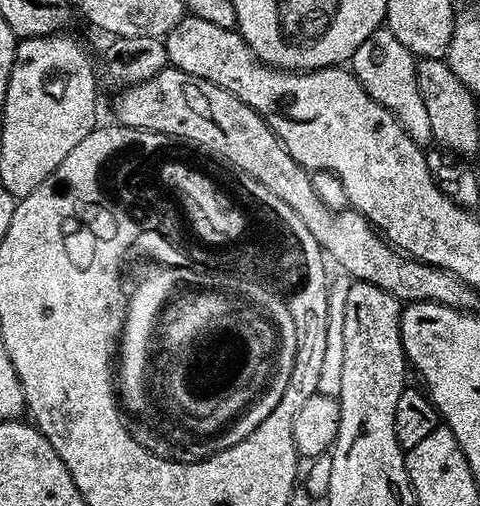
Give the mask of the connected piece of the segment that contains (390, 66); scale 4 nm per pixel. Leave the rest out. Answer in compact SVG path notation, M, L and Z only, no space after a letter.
M380 26L376 32L369 34L361 46L357 46L355 53L349 61L350 71L361 82L361 86L369 94L369 98L375 99L375 92L379 92L377 102L385 106L401 122L401 126L410 134L420 146L427 146L432 143L431 131L429 130L429 114L425 110L425 102L421 99L421 90L417 90L417 70L415 65L417 57L393 34L386 26Z

